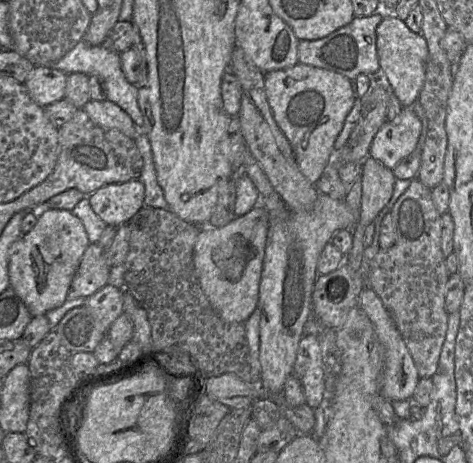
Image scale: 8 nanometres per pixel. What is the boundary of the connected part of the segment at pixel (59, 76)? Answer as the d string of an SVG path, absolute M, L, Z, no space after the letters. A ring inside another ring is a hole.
M35 66L23 83L31 99L45 107L65 97L67 74L53 67Z

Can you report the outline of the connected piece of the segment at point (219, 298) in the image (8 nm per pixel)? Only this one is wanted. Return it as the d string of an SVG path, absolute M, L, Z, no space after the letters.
M258 204L224 227L201 228L194 247L196 276L212 308L226 322L245 323L258 307L268 226L268 212Z

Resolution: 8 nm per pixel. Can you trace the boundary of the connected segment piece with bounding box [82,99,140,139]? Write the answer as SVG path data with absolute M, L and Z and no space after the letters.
M89 100L82 109L100 127L119 130L133 139L140 132L131 117L110 100Z

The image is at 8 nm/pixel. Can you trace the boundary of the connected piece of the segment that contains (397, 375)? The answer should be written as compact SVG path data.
M365 287L360 293L357 305L372 322L376 335L384 348L384 368L380 394L390 401L410 400L420 380L412 356L398 331L396 324L384 307L380 297L370 288Z

